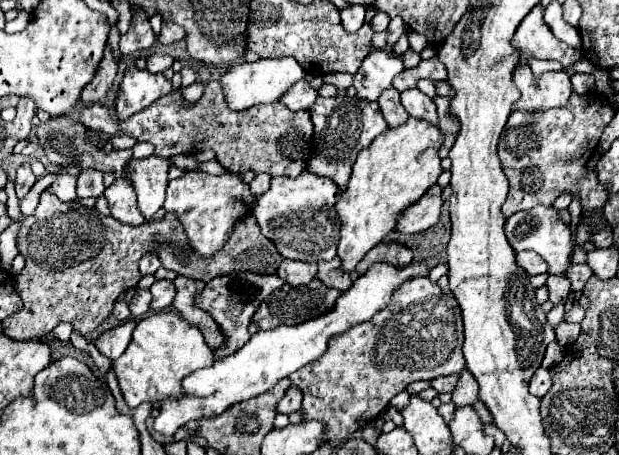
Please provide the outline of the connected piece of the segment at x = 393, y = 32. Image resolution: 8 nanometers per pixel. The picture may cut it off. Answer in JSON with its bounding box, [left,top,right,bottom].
[387,16,404,46]

